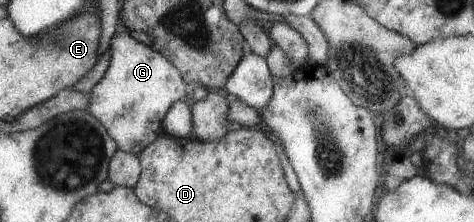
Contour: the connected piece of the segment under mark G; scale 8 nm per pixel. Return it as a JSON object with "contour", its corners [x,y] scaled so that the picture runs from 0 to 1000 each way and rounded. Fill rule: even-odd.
{"contour":[[[257,122],[243,144],[232,180],[230,221],[234,261],[224,347],[196,410],[196,459],[186,495],[207,523],[232,590],[232,613],[245,635],[249,676],[293,694],[310,653],[316,653],[335,604],[346,599],[344,545],[357,482],[376,450],[388,446],[401,387],[388,365],[376,306],[335,230],[312,212],[274,162],[274,144]]]}

